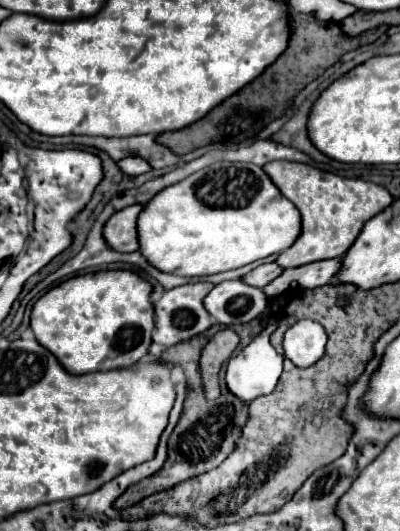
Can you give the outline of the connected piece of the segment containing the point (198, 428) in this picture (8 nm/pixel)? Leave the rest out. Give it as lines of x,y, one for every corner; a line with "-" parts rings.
202,333
186,343
178,343
174,347
168,349
166,357
162,361
166,363
178,363
182,365
186,379
188,379
188,395
186,395
186,403
184,403
184,411
182,417
176,425
176,429
170,435
168,441
168,459
162,467
160,473
142,479
134,485
130,485
126,489
124,495
120,495
116,499
116,509
126,509
138,501
142,501
144,497
156,493
156,491
164,491
170,489
172,485
178,485
190,477
196,477
200,473
206,473
210,469
216,469
236,447
236,441
240,439
242,427
248,421
248,403
238,401
236,395
232,395
224,383
224,373
220,373
220,387
222,387
222,397
216,401
208,401
204,397
204,387
202,387
202,379
198,373
198,355
200,355
200,347
206,345
206,341
212,337
214,333

